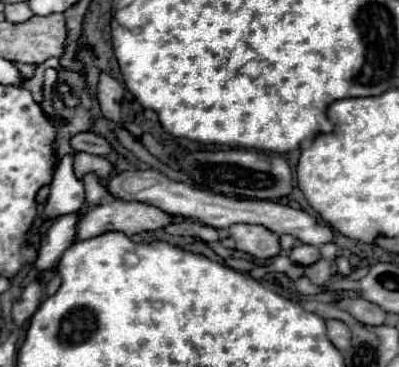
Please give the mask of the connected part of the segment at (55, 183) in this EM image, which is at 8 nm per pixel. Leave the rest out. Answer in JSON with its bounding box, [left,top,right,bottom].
[39,155,85,237]

